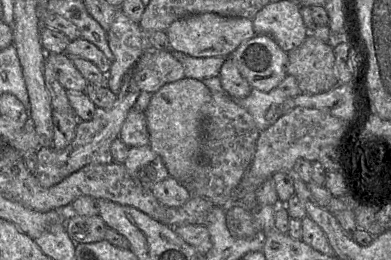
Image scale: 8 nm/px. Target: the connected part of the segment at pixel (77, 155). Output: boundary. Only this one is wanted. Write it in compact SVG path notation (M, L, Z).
M132 71L127 73L113 107L110 109L97 107L92 120L79 121L73 141L67 147L61 150L53 147L40 147L35 152L37 167L34 174L40 185L46 188L52 187L89 164L109 164L114 162L111 154L111 144L115 139L120 138L122 125L140 92Z

